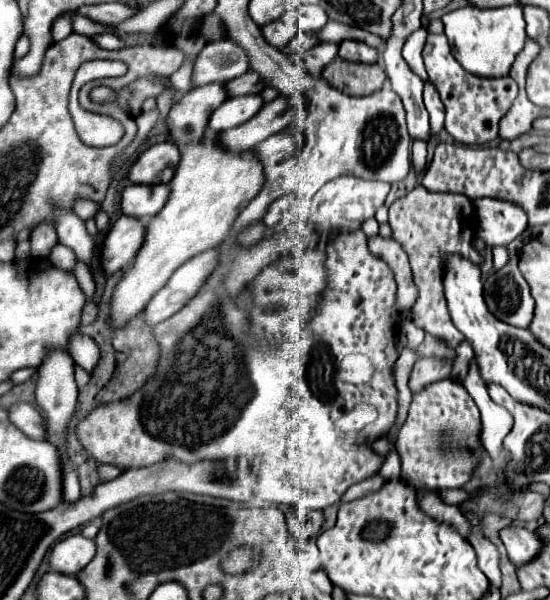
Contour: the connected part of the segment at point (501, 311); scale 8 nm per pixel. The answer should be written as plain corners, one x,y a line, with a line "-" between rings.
529,233
521,235
513,243
507,245
511,261
501,271
495,271
485,281
485,303
493,315
513,327
527,329
533,321
533,297
529,293
529,285
517,269
517,253
523,243
529,239

